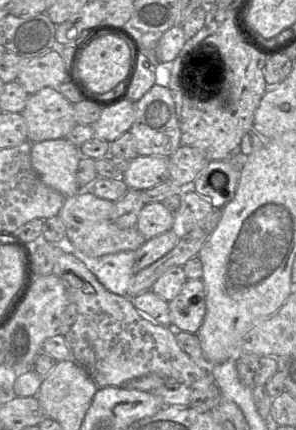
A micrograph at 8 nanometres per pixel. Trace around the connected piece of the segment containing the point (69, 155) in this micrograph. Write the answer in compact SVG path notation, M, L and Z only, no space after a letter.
M66 138L44 140L31 145L31 165L37 175L44 184L65 197L82 190L76 180L81 158L79 147Z

